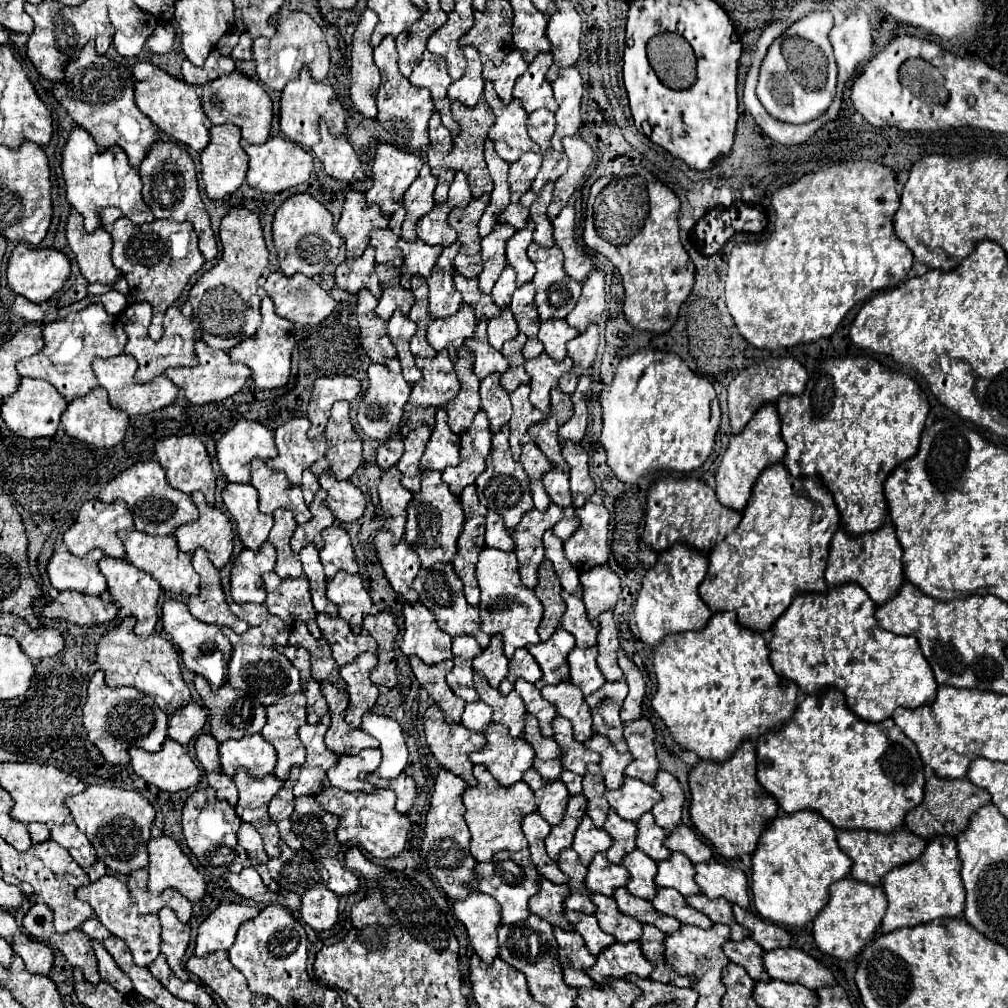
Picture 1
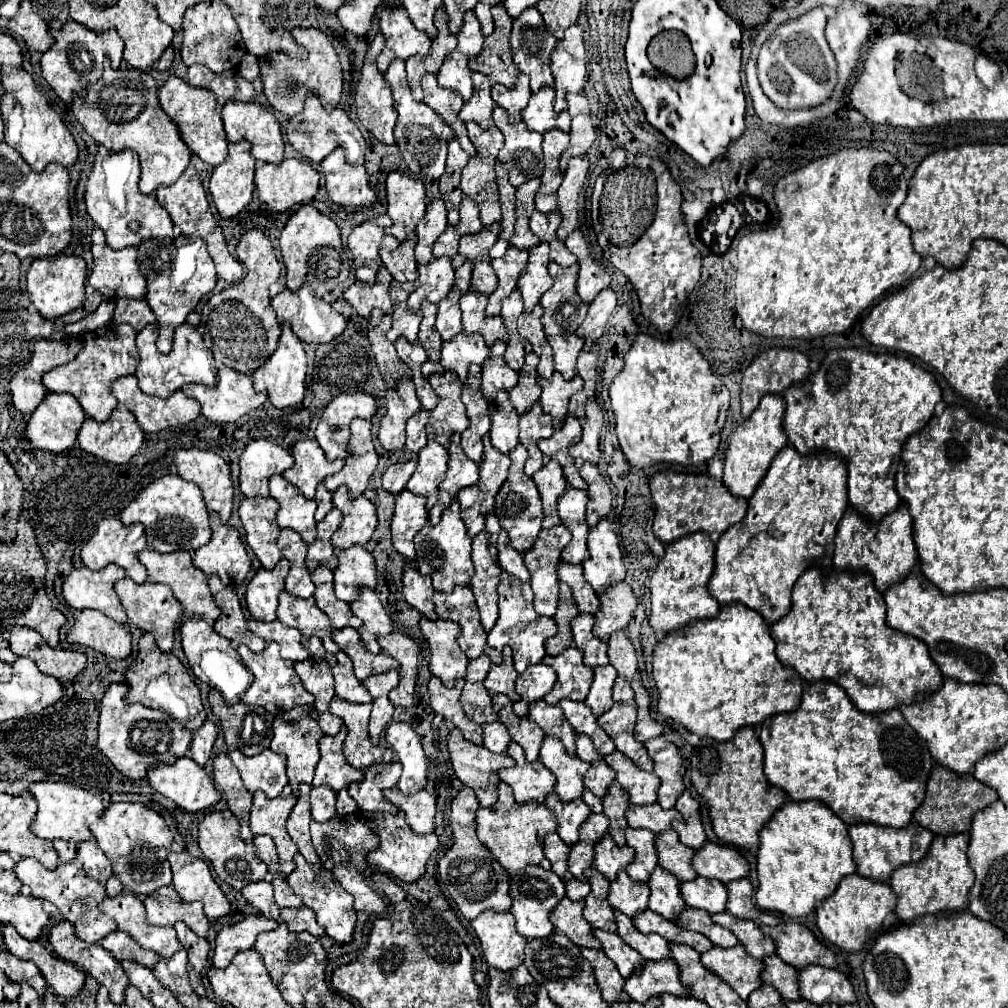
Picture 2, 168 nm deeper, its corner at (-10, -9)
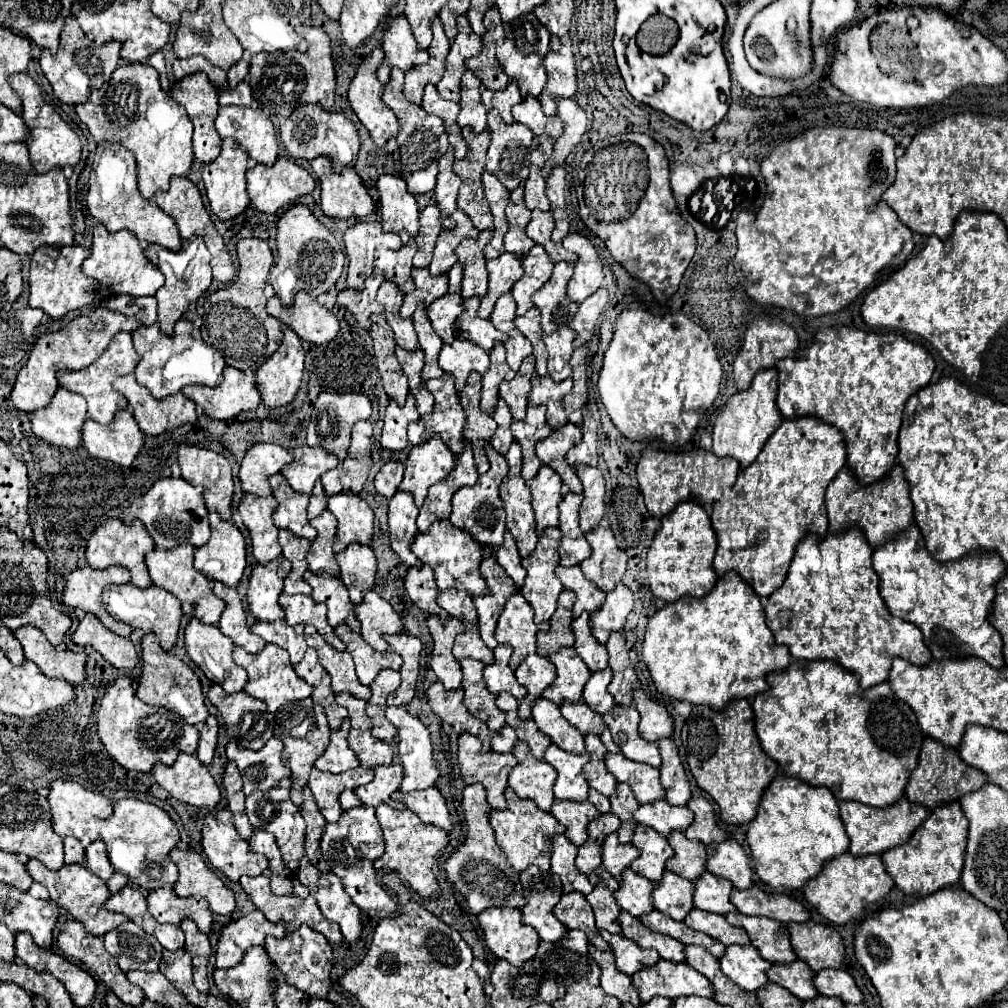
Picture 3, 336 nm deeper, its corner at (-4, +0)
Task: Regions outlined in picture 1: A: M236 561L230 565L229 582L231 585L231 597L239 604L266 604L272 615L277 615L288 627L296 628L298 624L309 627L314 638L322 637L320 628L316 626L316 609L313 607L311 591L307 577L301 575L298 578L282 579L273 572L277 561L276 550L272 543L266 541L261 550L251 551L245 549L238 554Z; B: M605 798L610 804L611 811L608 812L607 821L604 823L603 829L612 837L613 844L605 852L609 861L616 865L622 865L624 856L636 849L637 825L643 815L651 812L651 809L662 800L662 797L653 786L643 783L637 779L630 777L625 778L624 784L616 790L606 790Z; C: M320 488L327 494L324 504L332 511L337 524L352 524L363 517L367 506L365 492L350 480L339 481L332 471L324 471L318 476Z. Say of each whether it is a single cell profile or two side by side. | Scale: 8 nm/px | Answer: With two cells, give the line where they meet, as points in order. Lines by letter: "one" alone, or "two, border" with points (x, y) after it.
A: two, border (272, 572), (267, 572), (262, 577), (265, 603)
B: two, border (611, 809), (613, 808), (623, 818), (635, 822)
C: one

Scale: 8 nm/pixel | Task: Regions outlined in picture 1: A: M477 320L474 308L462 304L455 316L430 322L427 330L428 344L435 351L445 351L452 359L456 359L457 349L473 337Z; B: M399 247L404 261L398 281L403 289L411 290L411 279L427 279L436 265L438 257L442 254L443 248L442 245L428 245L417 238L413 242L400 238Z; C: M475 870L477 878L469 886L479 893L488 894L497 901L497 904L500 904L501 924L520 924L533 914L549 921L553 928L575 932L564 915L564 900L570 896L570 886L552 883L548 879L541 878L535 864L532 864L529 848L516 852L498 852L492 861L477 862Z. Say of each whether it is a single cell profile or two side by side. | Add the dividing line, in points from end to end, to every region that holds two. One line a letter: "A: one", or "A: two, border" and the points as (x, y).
A: one
B: one
C: two, border (540, 877), (539, 889), (528, 900), (528, 908), (531, 913)

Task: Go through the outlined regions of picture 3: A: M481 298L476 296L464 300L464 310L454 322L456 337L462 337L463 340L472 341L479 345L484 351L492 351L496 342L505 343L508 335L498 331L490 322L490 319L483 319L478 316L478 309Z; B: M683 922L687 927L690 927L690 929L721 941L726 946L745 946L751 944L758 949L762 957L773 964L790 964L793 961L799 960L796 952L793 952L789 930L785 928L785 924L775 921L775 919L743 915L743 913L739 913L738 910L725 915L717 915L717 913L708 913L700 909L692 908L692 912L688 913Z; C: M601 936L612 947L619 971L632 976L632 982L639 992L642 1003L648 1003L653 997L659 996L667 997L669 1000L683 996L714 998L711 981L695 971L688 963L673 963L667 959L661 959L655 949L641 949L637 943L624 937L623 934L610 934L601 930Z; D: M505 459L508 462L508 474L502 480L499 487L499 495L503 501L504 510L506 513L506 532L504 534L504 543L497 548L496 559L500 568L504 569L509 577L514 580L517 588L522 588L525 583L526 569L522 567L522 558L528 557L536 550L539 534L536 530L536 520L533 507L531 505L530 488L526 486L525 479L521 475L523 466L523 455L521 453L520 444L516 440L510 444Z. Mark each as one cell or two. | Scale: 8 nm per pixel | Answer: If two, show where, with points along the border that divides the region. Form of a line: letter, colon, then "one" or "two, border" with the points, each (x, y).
A: one
B: two, border (725, 915), (725, 918), (731, 924), (739, 926), (747, 932), (750, 943)
C: two, border (660, 960), (646, 968), (640, 969), (632, 976)
D: two, border (506, 530), (511, 534), (521, 558)

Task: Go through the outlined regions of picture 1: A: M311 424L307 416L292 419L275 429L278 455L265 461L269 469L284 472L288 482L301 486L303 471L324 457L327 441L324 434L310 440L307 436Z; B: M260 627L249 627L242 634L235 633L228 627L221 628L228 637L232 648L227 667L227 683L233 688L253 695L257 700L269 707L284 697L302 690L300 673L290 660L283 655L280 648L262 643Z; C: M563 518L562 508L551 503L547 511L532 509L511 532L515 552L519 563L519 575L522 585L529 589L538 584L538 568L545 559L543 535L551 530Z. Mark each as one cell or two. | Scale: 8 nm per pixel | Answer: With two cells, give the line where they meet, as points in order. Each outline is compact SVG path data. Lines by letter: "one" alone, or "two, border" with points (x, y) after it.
A: one
B: one
C: one

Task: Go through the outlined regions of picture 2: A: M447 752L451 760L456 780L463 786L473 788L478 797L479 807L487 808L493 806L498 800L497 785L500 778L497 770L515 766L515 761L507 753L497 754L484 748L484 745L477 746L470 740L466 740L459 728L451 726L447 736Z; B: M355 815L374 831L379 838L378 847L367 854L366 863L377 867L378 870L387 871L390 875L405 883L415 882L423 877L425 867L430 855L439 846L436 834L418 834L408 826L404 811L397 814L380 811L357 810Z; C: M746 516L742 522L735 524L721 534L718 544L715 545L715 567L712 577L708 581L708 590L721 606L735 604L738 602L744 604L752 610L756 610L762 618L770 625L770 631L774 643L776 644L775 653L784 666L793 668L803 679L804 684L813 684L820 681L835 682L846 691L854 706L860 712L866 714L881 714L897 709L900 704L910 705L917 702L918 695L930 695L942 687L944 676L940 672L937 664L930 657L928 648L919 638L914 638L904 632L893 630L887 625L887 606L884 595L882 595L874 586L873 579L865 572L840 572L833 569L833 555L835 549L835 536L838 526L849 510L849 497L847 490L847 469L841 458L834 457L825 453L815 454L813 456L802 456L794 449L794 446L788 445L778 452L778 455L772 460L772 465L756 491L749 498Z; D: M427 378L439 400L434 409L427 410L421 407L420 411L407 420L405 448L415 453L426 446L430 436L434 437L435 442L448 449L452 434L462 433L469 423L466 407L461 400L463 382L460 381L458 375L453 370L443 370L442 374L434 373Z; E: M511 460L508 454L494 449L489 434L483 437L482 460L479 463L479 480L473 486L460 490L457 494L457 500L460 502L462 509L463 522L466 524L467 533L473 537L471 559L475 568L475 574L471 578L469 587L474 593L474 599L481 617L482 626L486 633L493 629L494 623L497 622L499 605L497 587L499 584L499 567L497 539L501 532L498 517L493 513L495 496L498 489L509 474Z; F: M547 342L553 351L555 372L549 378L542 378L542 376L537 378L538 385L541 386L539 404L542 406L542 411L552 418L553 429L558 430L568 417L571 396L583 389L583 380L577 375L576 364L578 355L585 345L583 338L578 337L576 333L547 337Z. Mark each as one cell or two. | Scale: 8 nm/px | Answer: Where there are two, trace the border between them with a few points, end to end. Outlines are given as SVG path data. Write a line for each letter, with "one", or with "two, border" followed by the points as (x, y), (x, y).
A: one
B: one
C: two, border (832, 569), (824, 574), (817, 566), (810, 566), (792, 586), (789, 611), (770, 625)
D: one
E: two, border (492, 513), (489, 512), (485, 516), (483, 529), (472, 536)
F: two, border (555, 371), (565, 379), (570, 379), (576, 375)

